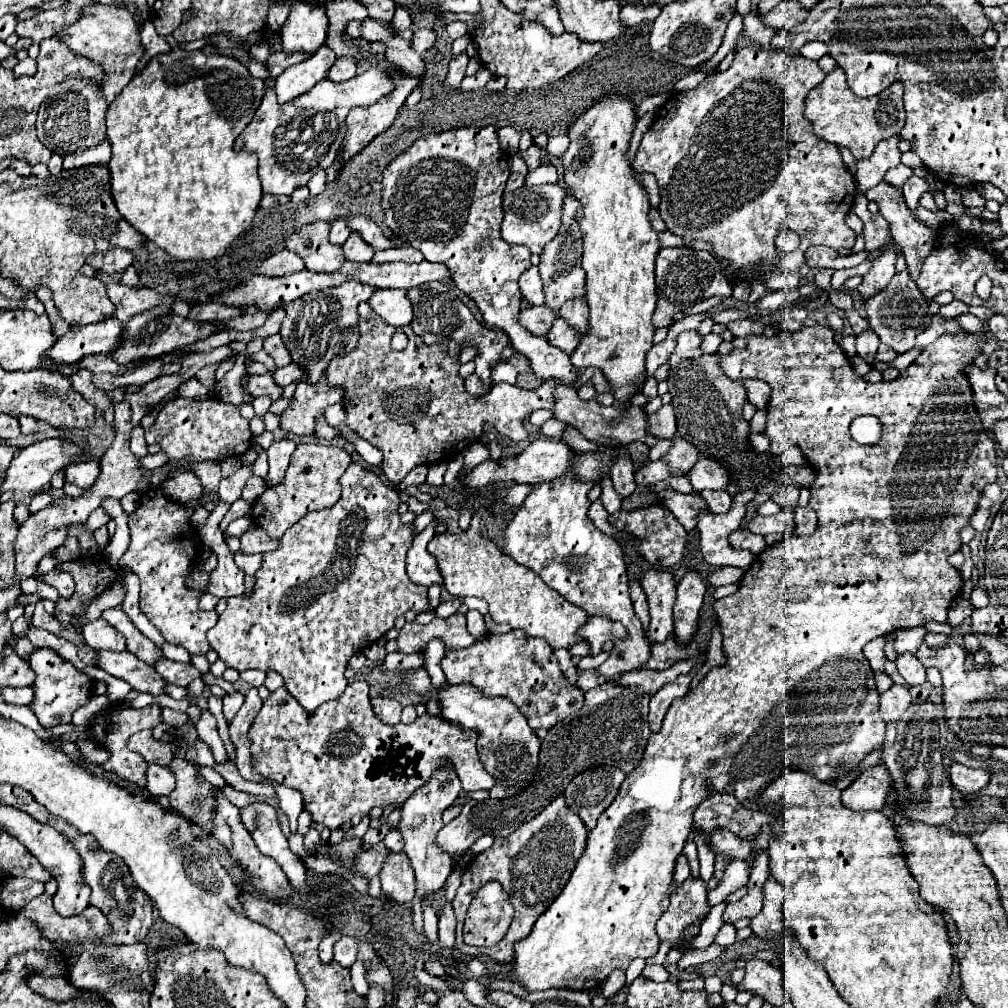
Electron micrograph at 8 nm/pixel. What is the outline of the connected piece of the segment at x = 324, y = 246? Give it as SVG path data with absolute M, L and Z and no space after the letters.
M316 221L304 225L300 231L288 237L286 249L298 253L308 271L314 273L338 271L340 265L344 263L344 257L342 251L332 251L328 233L330 233L328 221Z

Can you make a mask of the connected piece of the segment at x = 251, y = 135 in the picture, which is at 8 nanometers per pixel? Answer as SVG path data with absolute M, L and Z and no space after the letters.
M370 67L354 79L342 83L322 79L314 89L286 105L278 105L274 89L266 89L254 121L240 133L234 149L252 151L258 155L258 175L262 179L264 193L292 195L292 191L306 185L318 169L328 169L332 165L346 133L346 117L350 109L368 107L390 95L394 87L396 85L388 67Z

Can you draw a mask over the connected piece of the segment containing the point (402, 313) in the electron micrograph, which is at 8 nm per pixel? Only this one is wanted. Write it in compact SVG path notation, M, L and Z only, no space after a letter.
M378 289L368 301L372 309L394 327L412 323L412 301L406 297L406 289Z

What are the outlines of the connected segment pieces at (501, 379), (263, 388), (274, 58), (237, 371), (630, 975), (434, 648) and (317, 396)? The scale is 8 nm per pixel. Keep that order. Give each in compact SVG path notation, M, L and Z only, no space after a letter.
M498 359L492 365L492 383L516 383L516 375L518 371L504 359Z
M264 373L264 375L250 375L248 377L248 383L244 385L244 389L254 395L254 397L260 397L260 395L268 395L272 397L272 401L280 399L282 395L282 389L278 389L278 385L274 385L274 379L270 373Z
M272 53L270 57L268 57L268 69L270 69L270 77L272 79L276 79L284 69L288 69L290 65L294 65L294 63L300 63L300 61L304 61L304 59L308 59L310 55L308 53Z
M234 341L230 344L232 350L235 350L238 355L233 368L228 371L225 376L216 383L215 393L220 400L225 403L231 403L239 406L242 403L252 403L250 397L245 395L240 385L240 379L245 373L245 349L246 344Z
M635 959L629 965L626 970L626 983L624 987L628 989L632 984L632 981L641 975L642 970L646 966L646 961L644 959Z
M432 639L426 647L426 671L432 679L432 687L438 689L438 685L444 685L446 679L444 679L444 673L440 669L440 659L442 659L442 653L446 651L442 639Z
M326 375L322 377L322 385L318 385L318 389L300 381L290 407L280 415L280 429L290 435L314 435L316 419L324 415L326 407L338 401L342 401L342 389L328 387Z

